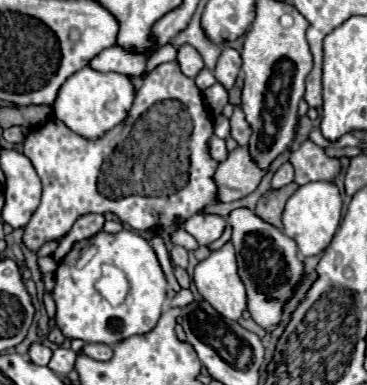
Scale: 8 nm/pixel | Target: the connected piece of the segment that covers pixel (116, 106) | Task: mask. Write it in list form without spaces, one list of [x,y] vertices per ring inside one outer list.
[[[82,68],[80,72],[74,72],[60,88],[56,102],[52,104],[54,116],[62,120],[72,132],[96,140],[116,124],[120,124],[134,102],[134,84],[130,76],[116,74],[116,72],[96,72],[92,68]]]

